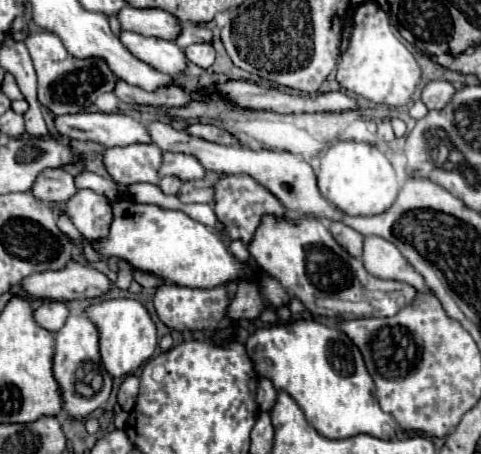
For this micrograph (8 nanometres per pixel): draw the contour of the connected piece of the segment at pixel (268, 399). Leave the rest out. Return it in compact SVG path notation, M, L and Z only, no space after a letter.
M260 378L260 382L258 382L258 398L256 398L260 410L270 412L274 402L276 402L276 396L278 396L278 392L274 390L272 382L268 378Z

